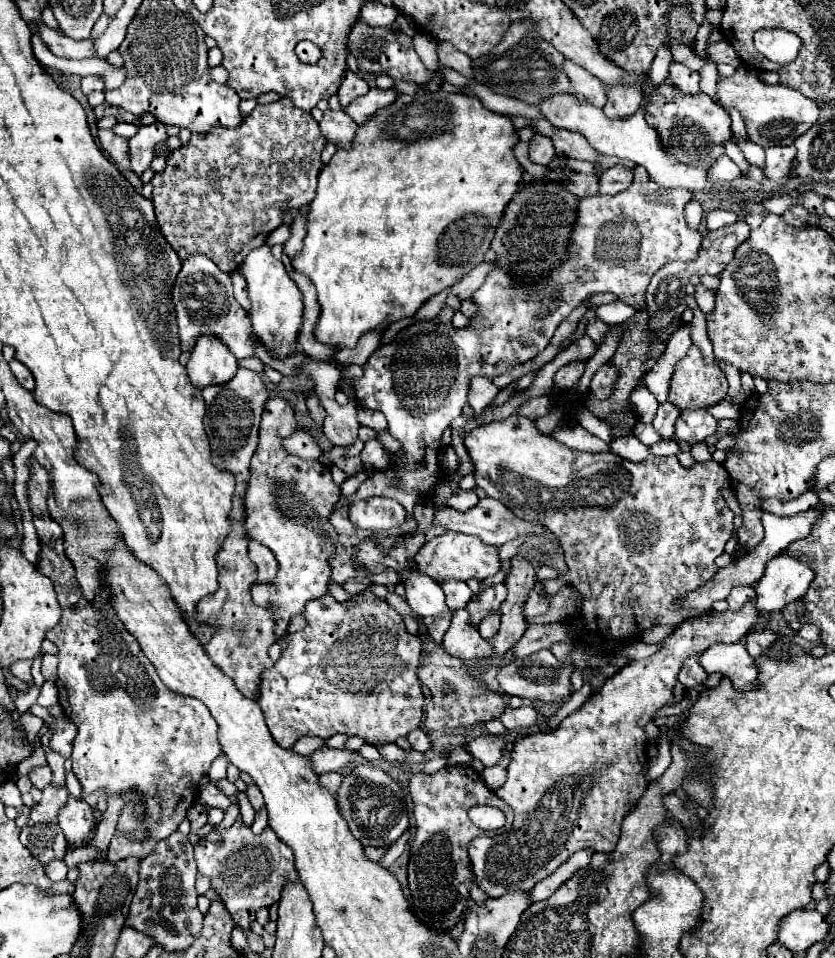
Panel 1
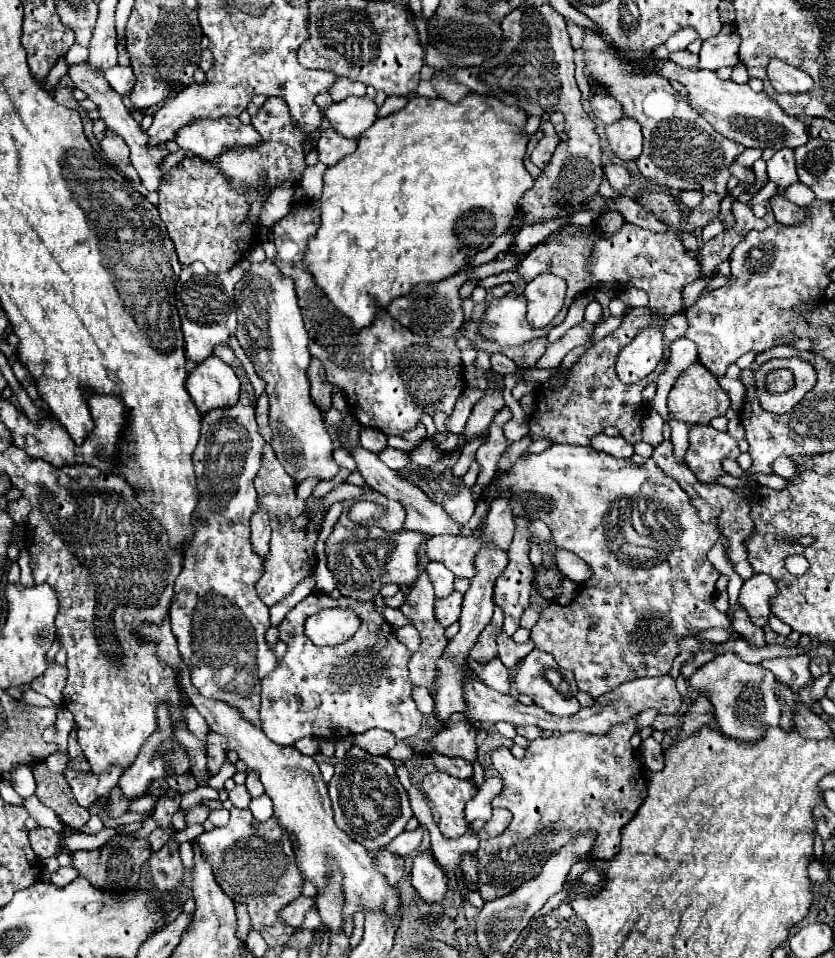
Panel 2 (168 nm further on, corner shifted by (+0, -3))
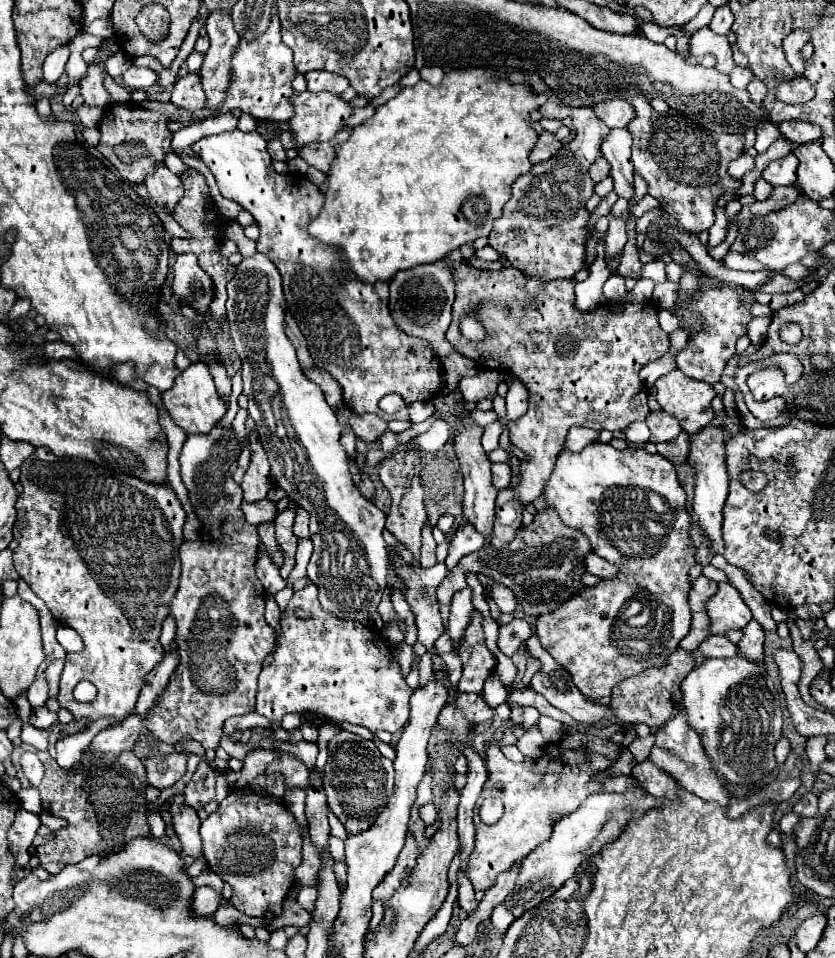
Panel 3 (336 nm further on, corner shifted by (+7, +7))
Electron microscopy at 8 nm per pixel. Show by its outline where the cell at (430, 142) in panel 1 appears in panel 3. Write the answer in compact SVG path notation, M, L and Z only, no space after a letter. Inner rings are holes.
M467 69L467 71L449 71L439 87L431 87L425 81L419 81L413 87L403 87L399 95L389 99L385 105L377 107L375 115L365 123L353 127L351 137L335 145L335 159L327 173L327 191L325 191L325 205L321 207L319 217L309 223L309 235L317 241L337 247L341 255L341 263L345 265L347 273L357 277L359 281L391 281L397 271L411 269L423 263L435 263L447 257L453 249L459 249L465 243L473 243L479 237L489 237L497 215L501 217L505 203L511 199L511 185L517 181L519 175L525 175L529 165L529 151L537 141L537 133L529 125L529 113L541 107L547 101L545 95L535 95L527 85L513 85L507 79L493 79L491 69Z

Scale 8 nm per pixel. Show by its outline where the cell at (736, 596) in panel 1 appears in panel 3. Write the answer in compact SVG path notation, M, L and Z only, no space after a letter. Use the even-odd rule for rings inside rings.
M749 621L747 627L743 627L743 637L737 647L747 659L763 659L763 639L763 627L757 621Z

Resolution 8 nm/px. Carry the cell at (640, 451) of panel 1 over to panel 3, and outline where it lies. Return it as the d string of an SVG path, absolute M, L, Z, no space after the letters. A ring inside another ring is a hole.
M571 427L567 433L567 441L565 447L569 451L581 451L585 445L595 443L599 439L599 431L595 429L587 429L587 427Z

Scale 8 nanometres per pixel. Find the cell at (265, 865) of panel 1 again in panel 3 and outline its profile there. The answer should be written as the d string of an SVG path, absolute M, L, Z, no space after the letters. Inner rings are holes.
M249 787L233 789L219 803L219 811L211 813L201 823L201 839L203 839L203 855L207 859L207 867L233 887L231 903L239 911L251 917L265 917L267 913L273 913L275 917L281 915L287 891L295 883L295 869L301 865L299 827L295 823L293 813L281 803L281 799L275 799L271 795L257 795Z

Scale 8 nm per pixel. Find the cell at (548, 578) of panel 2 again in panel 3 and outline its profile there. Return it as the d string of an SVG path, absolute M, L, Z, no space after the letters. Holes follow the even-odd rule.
M545 509L543 513L535 515L535 521L529 527L521 527L517 537L505 547L501 547L499 555L495 547L485 545L483 549L463 557L459 565L455 565L455 569L451 569L451 573L439 585L437 601L441 605L449 605L455 591L463 589L465 573L473 571L485 573L495 581L499 581L501 585L507 585L515 593L523 611L527 615L539 617L543 613L551 613L555 607L565 603L571 597L571 593L575 593L577 587L581 587L581 581L577 581L577 577L583 575L583 559L587 553L591 553L587 537L563 525L563 521L553 509Z

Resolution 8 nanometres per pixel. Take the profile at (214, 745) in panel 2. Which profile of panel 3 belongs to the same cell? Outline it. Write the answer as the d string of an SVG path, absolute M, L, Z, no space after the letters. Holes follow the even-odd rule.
M215 425L211 433L193 433L183 443L179 455L181 477L203 531L195 541L183 541L179 549L181 579L169 615L175 617L175 643L181 663L157 707L143 719L133 713L123 723L101 731L91 741L93 753L119 755L131 749L141 733L151 733L171 745L187 735L205 749L217 749L223 723L233 715L255 711L257 677L267 653L275 647L275 631L263 617L265 591L255 577L259 535L241 511L243 491L233 479L237 459L239 439L235 429Z

